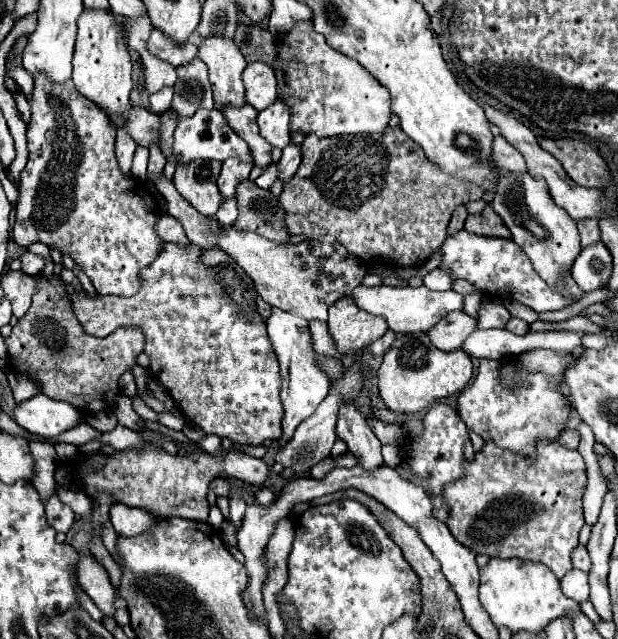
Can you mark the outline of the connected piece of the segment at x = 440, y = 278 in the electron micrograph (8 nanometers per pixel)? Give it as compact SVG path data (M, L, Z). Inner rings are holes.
M436 268L424 276L424 286L430 290L448 290L452 286L452 278L446 272L440 272L440 268Z

